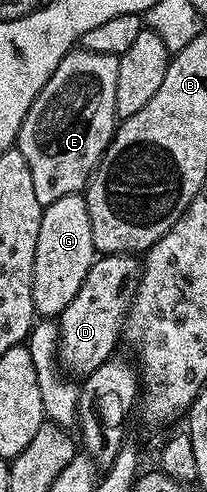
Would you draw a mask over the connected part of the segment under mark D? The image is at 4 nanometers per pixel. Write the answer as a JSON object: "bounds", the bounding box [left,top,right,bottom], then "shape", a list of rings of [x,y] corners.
{"bounds":[59,253,142,379],"shape":[[[106,253],[98,256],[87,271],[87,279],[83,279],[83,287],[67,303],[59,318],[59,364],[62,370],[74,378],[84,379],[91,371],[95,371],[104,361],[114,356],[117,340],[123,337],[123,322],[129,314],[129,308],[137,294],[137,284],[141,282],[142,262],[136,256],[127,253]]]}

